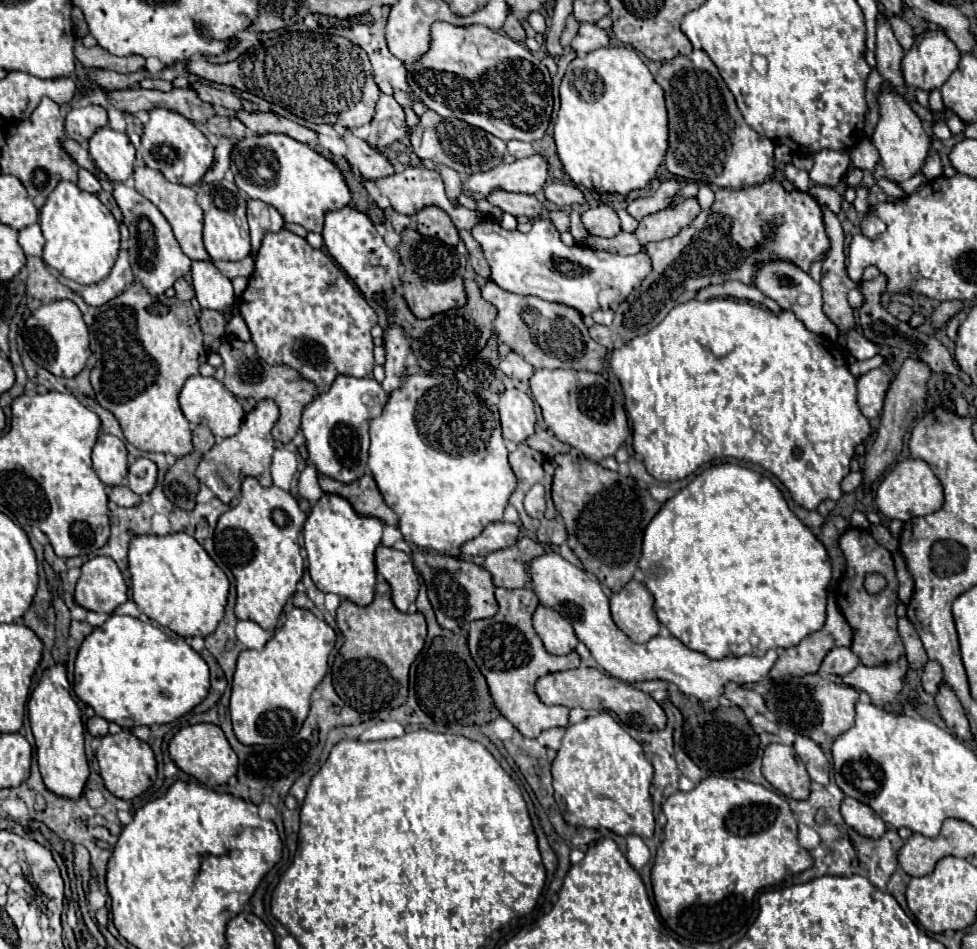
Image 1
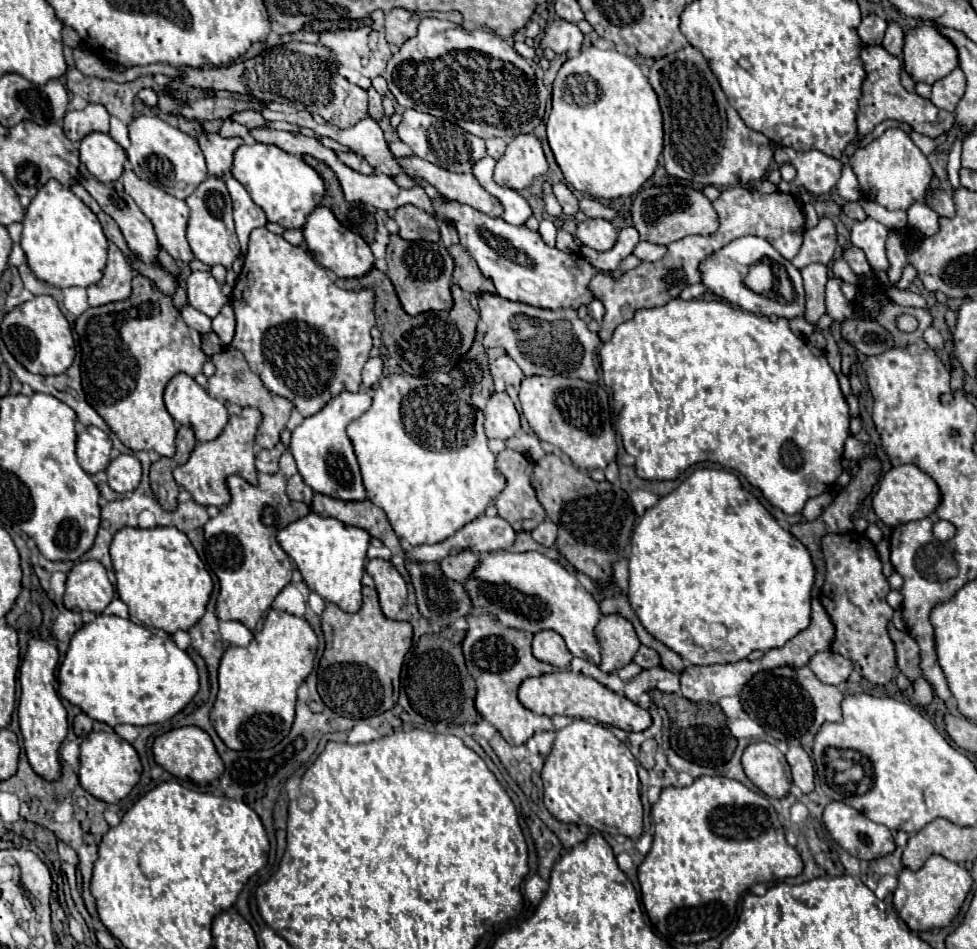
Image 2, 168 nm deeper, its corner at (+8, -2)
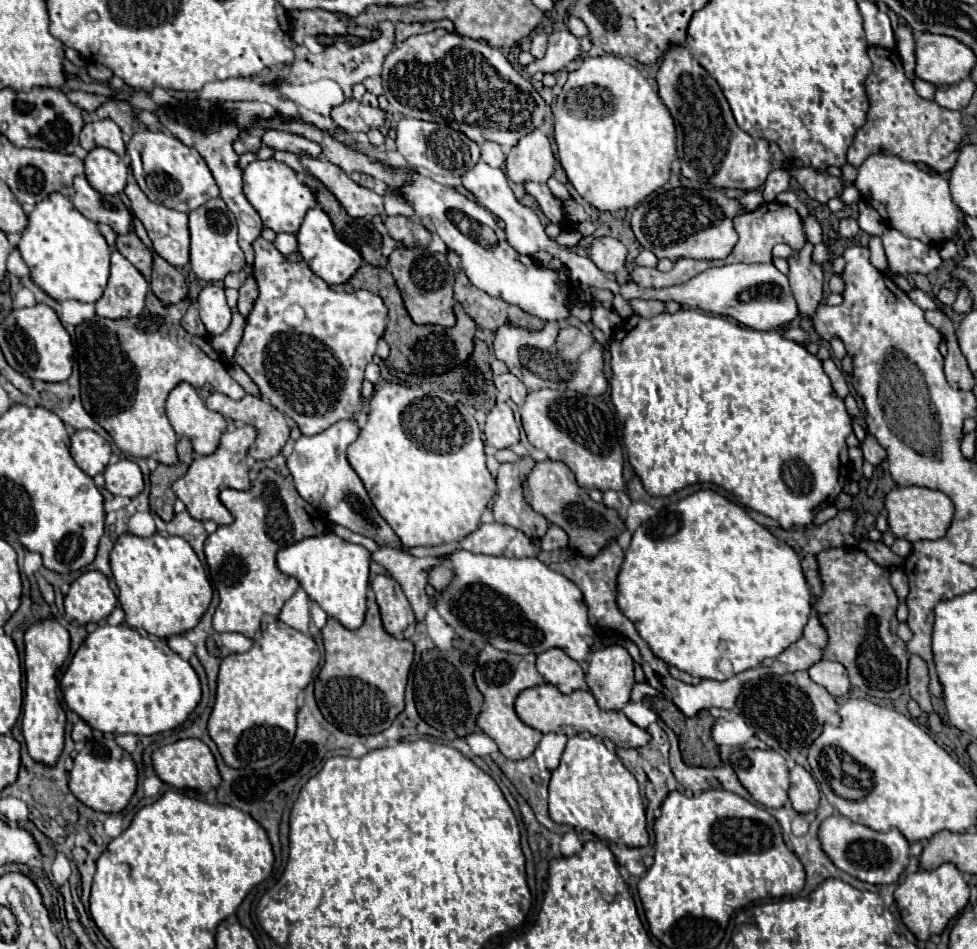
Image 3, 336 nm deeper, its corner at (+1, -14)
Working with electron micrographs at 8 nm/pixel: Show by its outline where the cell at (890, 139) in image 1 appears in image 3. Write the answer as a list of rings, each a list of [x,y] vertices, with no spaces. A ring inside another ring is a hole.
[[[873,154],[859,166],[855,186],[859,188],[863,200],[867,200],[879,216],[883,216],[883,222],[897,228],[907,238],[917,238],[925,244],[933,242],[933,246],[939,246],[957,232],[957,206],[951,200],[949,182],[921,170],[915,162],[905,162],[887,154]]]

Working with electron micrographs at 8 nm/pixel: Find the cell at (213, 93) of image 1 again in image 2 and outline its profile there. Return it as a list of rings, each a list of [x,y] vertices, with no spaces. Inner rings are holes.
[[[246,110],[246,112],[238,112],[238,114],[234,114],[232,116],[232,120],[236,120],[236,122],[240,122],[240,124],[244,124],[246,128],[264,128],[266,126],[266,120],[264,120],[264,116],[262,114],[258,114],[258,112],[250,112],[250,110]]]

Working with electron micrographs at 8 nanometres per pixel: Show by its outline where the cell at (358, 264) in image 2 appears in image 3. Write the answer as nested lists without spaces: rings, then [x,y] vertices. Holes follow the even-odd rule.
[[[313,208],[313,210],[307,212],[307,216],[301,224],[301,230],[297,234],[297,242],[299,242],[299,252],[301,252],[303,260],[311,266],[311,270],[317,276],[321,276],[331,286],[347,282],[363,264],[361,254],[355,248],[351,248],[349,244],[345,244],[337,238],[329,216],[321,208]]]

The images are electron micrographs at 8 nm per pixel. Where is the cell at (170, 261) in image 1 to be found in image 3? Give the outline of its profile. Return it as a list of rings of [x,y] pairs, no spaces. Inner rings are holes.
[[[85,176],[75,178],[75,196],[71,198],[75,208],[93,222],[109,224],[117,234],[133,232],[133,222],[127,206],[119,196],[99,194]]]

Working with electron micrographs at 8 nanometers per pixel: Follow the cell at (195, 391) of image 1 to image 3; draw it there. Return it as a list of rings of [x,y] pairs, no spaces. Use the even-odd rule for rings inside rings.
[[[181,382],[171,390],[167,398],[167,418],[179,436],[187,436],[191,440],[197,454],[213,454],[219,446],[221,434],[227,430],[227,420],[223,418],[223,414],[209,410],[205,402],[197,396],[197,390],[187,382]]]

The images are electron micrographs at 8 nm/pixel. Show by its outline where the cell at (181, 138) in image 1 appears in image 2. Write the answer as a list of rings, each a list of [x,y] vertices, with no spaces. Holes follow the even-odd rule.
[[[138,116],[130,122],[130,146],[126,150],[132,170],[138,178],[148,180],[150,184],[162,188],[164,192],[184,200],[188,198],[200,182],[208,178],[204,154],[196,142],[196,138],[184,134],[176,126],[168,124],[158,116]]]

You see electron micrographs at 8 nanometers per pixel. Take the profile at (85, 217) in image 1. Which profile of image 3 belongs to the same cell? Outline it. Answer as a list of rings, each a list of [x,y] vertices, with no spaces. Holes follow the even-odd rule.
[[[53,192],[35,206],[17,248],[31,270],[33,282],[57,302],[69,298],[97,302],[101,298],[109,280],[109,246],[97,224],[85,218],[67,196]]]

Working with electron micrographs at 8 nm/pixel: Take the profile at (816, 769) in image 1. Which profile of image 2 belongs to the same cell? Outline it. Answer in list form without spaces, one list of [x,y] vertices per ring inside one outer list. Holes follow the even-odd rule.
[[[790,746],[786,752],[786,762],[792,772],[792,784],[802,790],[802,794],[808,794],[814,790],[814,766],[810,756],[800,746]]]

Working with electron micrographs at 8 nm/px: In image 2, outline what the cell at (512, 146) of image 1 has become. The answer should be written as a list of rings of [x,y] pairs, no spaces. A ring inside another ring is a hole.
[[[488,138],[486,140],[486,152],[494,160],[498,160],[504,154],[504,150],[506,150],[506,140],[504,138]]]

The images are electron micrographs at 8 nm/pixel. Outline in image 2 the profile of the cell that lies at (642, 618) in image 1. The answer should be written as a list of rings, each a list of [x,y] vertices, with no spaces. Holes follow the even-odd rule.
[[[618,614],[602,616],[598,626],[594,628],[594,636],[602,650],[602,660],[598,668],[604,674],[614,674],[630,664],[640,646],[634,626]]]

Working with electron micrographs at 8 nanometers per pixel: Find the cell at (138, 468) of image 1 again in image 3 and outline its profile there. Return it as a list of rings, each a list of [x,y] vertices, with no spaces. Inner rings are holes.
[[[127,458],[119,460],[117,464],[109,464],[103,476],[105,476],[105,488],[113,496],[121,498],[135,498],[145,486],[139,466]]]

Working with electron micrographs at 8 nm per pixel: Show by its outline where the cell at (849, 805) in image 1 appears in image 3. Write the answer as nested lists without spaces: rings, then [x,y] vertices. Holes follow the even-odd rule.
[[[833,814],[827,820],[823,820],[819,828],[819,840],[821,848],[827,852],[827,856],[833,860],[837,868],[869,884],[897,882],[899,874],[905,870],[909,862],[909,842],[897,828],[891,828],[889,832],[875,832],[841,814]]]

